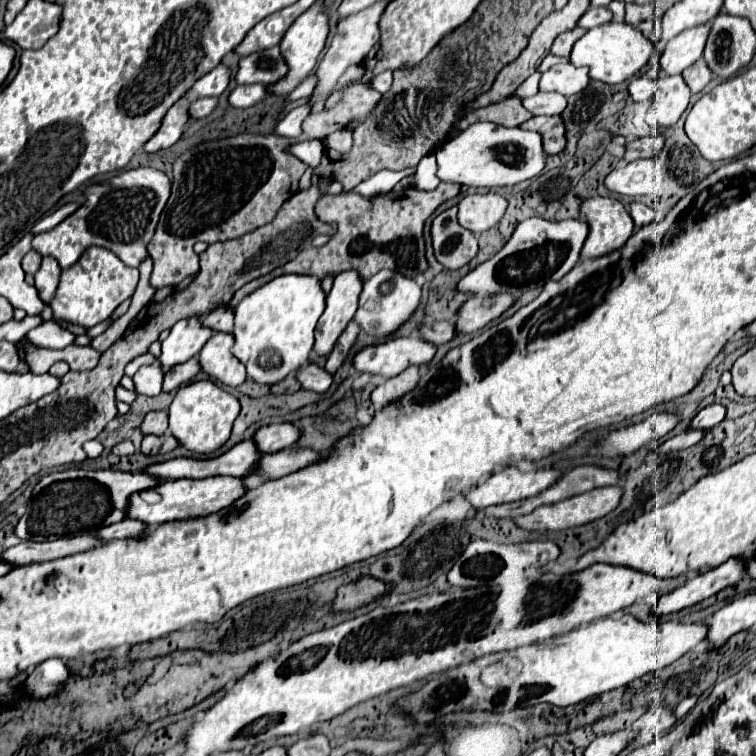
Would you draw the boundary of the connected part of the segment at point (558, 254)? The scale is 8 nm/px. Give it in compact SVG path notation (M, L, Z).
M540 217L526 219L518 223L510 241L498 251L492 259L478 265L470 271L460 283L458 291L482 293L482 295L496 295L496 293L510 293L520 295L524 291L536 289L538 285L544 287L546 281L558 281L564 277L580 259L580 249L586 241L586 221L582 219L564 219L564 221L546 221Z

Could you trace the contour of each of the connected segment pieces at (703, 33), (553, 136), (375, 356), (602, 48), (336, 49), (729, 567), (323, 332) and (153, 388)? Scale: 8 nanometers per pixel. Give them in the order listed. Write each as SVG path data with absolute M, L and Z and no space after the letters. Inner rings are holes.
M710 23L688 29L688 31L680 33L678 37L674 37L672 41L668 41L668 45L660 57L660 67L668 75L682 73L686 67L690 67L694 61L698 61L702 57L708 33L710 33Z
M560 115L554 117L532 117L528 119L522 129L530 129L530 131L538 131L544 139L544 151L548 155L558 155L566 149L566 141L564 141L564 121Z
M388 339L378 345L364 347L354 357L354 367L360 373L398 377L410 365L428 365L436 355L436 347L422 339Z
M606 23L602 27L590 29L584 37L580 37L570 53L570 63L574 67L588 67L590 77L602 83L622 83L638 73L652 55L652 43L632 25L626 23Z
M378 1L378 5L370 5L370 9L362 9L362 13L354 13L352 17L346 17L346 19L340 19L338 23L338 33L336 37L332 39L332 45L330 49L326 51L320 67L318 67L318 87L314 89L314 95L312 95L312 103L320 101L332 87L334 83L338 81L338 77L352 65L352 63L362 63L364 57L368 55L368 51L378 43L378 21L380 21L380 15L384 13L386 5L390 1Z
M728 559L726 563L722 563L716 569L710 569L708 573L696 575L692 579L688 579L684 585L676 587L672 593L666 593L658 599L658 603L652 607L652 615L654 617L662 617L668 613L676 613L682 611L686 607L692 607L708 597L712 597L714 593L722 591L724 587L734 585L736 581L740 581L744 577L744 563L738 559Z
M356 271L340 273L334 279L334 287L326 297L326 311L322 313L316 325L316 343L312 351L318 357L326 357L332 353L338 337L352 321L358 307L360 289L362 289L362 281L358 279Z
M154 363L150 367L140 367L140 371L132 377L136 393L146 397L156 397L162 393L162 379L164 379L164 371L160 363Z

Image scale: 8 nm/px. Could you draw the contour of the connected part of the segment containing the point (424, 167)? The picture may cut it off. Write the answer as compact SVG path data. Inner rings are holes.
M428 155L418 163L416 175L412 177L412 187L420 191L432 191L438 187L438 183L440 179L436 177L436 157Z

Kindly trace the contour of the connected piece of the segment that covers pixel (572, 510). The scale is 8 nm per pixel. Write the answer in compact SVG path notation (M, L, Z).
M598 487L598 489L592 489L582 495L574 495L570 499L560 501L560 503L554 503L554 505L542 505L542 507L534 509L532 513L514 519L514 523L526 531L564 531L564 529L592 523L592 521L608 515L610 511L614 511L618 507L620 497L622 497L620 487Z

